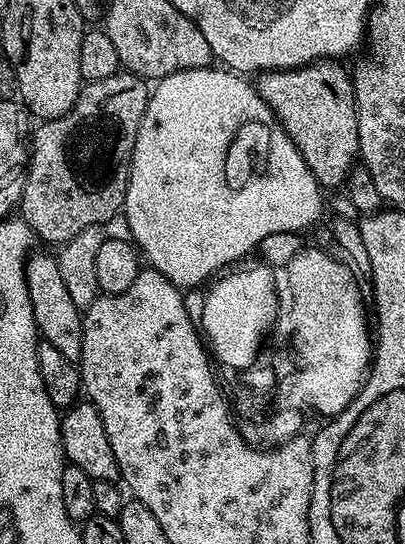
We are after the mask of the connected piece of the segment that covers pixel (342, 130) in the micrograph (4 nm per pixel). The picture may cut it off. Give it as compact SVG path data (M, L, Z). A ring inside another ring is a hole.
M323 60L294 70L268 70L257 75L256 85L259 96L288 132L319 186L327 191L345 187L359 157L358 109L347 67L345 70L337 61Z

